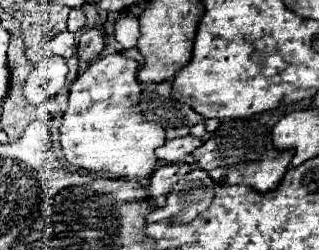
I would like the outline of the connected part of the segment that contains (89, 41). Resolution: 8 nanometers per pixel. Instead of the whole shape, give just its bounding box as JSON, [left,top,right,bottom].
[78,29,104,67]

